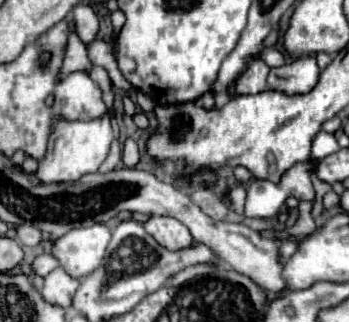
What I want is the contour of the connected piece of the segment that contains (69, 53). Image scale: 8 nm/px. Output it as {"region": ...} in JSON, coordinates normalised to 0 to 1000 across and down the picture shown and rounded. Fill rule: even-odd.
{"region":[[[195,53],[201,71],[201,109],[195,109],[195,152],[189,152],[189,177],[172,214],[172,239],[189,239],[206,220],[235,220],[241,208],[252,208],[252,220],[264,214],[264,196],[252,183],[246,165],[246,140],[229,127],[229,115],[218,109],[218,84],[212,84],[212,59]]]}

